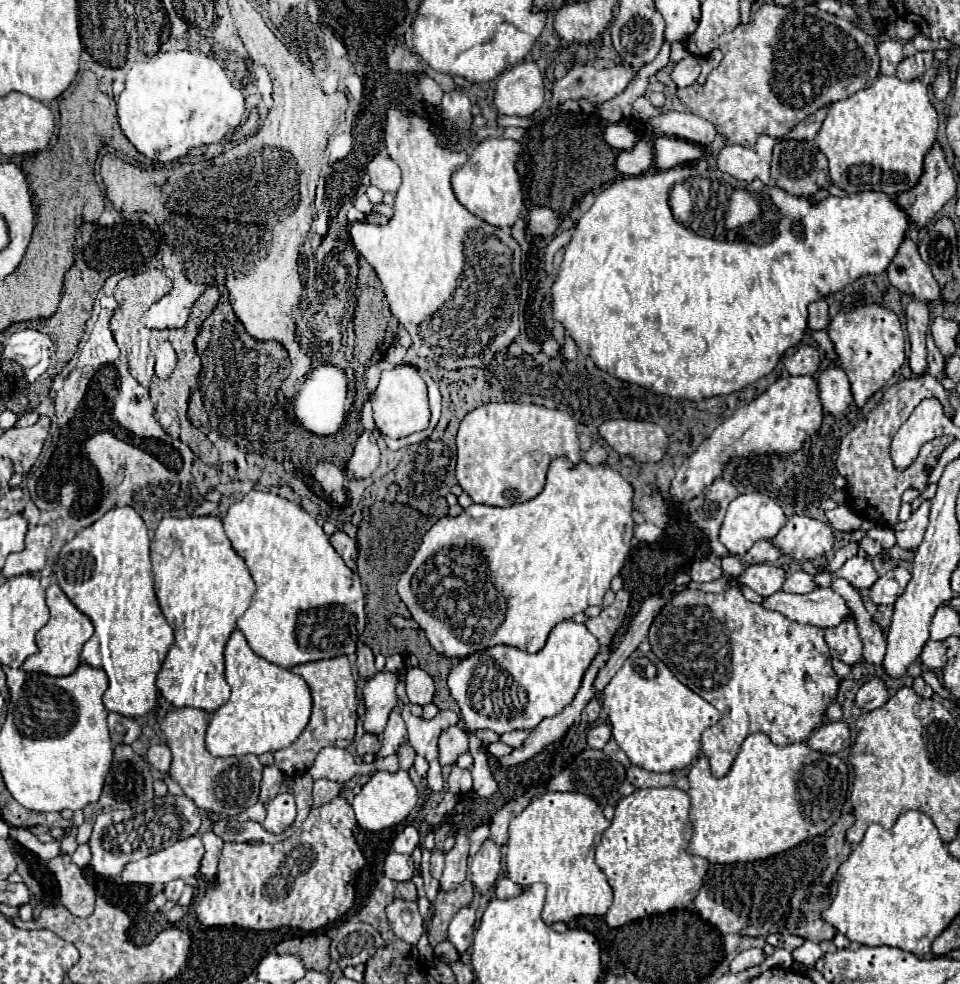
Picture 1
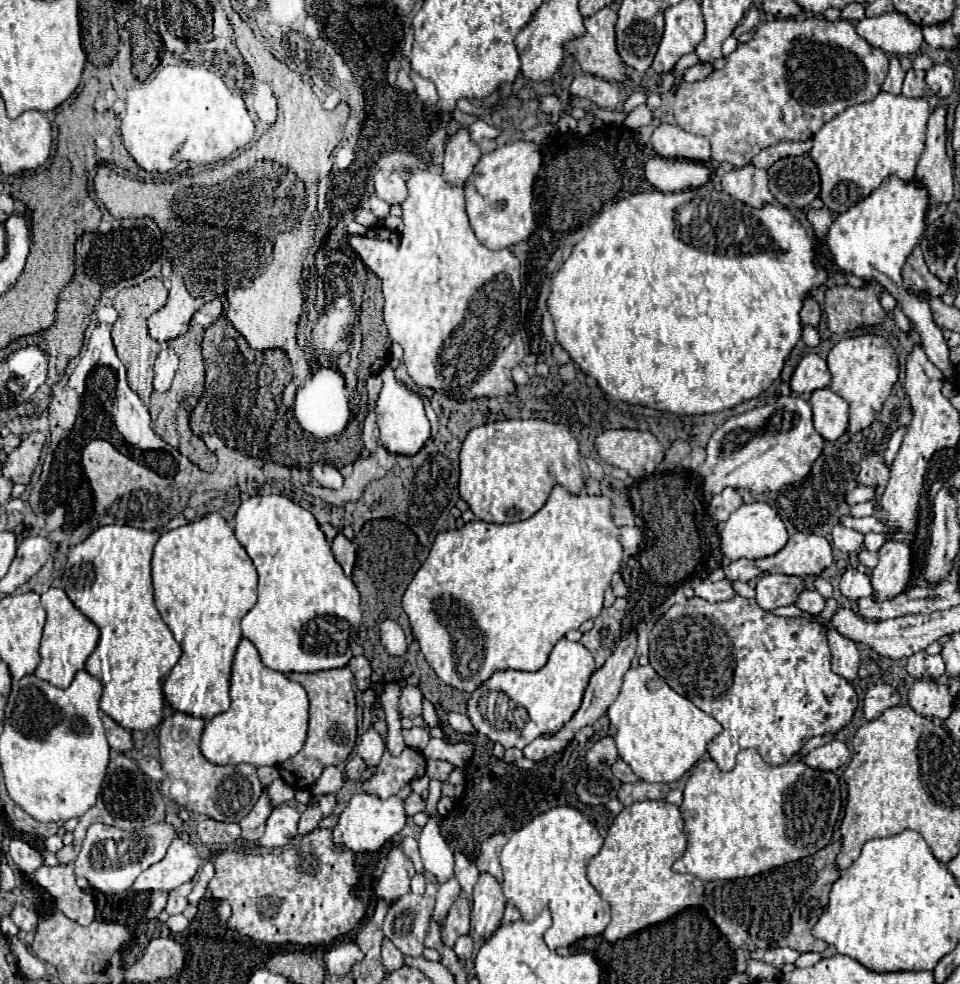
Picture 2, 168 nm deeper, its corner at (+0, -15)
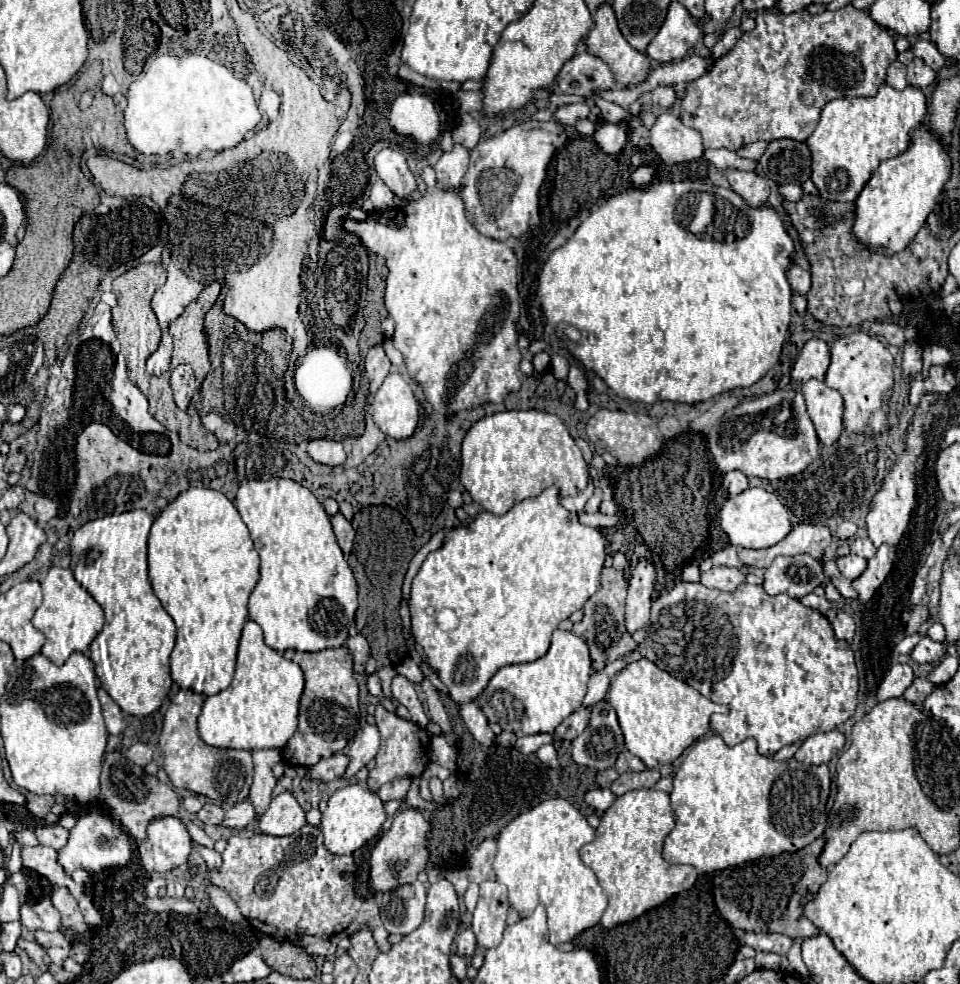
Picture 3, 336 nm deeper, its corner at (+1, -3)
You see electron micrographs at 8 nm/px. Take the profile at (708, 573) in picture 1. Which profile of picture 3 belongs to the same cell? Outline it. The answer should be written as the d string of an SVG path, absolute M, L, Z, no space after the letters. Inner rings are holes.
M714 567L706 571L700 579L700 583L706 585L708 589L720 589L728 593L732 593L744 581L746 581L746 575L742 573L742 569L736 569L736 567Z

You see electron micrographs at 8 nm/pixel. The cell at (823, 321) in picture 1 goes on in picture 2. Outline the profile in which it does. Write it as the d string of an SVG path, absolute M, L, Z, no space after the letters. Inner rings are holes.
M807 297L805 305L801 309L801 323L811 325L811 327L817 329L819 321L821 321L821 309L819 309L819 305L817 305L817 301L813 297Z

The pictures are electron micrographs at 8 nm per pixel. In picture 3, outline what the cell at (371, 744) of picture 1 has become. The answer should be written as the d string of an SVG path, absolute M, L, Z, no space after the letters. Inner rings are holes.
M336 753L330 759L320 759L314 767L308 769L308 775L312 781L326 783L326 781L340 777L344 773L346 765L348 765L348 757L344 753Z

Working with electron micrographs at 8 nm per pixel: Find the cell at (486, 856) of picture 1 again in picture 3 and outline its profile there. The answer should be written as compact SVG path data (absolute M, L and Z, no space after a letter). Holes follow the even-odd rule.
M484 881L480 885L480 899L472 913L472 931L480 949L496 947L502 941L506 927L508 895L506 887L496 881Z

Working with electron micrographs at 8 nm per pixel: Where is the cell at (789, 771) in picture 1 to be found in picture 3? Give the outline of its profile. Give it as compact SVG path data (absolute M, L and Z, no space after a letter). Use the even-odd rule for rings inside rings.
M708 735L704 739L698 739L686 759L682 757L682 763L680 767L676 769L676 775L674 775L674 789L670 793L670 801L672 801L672 811L674 811L674 821L676 821L676 827L666 835L664 839L664 851L662 851L662 857L668 861L668 863L686 863L686 865L692 865L698 873L712 873L712 871L722 871L722 869L728 869L728 867L740 867L742 863L746 861L754 861L754 859L760 859L760 857L772 857L772 855L780 855L784 851L788 853L794 853L806 845L810 845L814 839L822 837L824 833L824 827L826 827L826 801L828 801L828 793L830 793L830 773L828 773L828 767L826 765L804 765L796 759L790 759L790 761L774 761L770 757L764 757L758 753L756 749L756 739L744 739L740 741L738 745L734 747L728 747L724 743L724 739L720 739L720 735Z

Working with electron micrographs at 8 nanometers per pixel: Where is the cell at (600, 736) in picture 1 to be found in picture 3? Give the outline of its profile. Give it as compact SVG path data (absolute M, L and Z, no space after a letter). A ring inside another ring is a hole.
M608 701L590 707L590 723L582 735L572 741L572 759L596 771L614 767L624 749L624 735L618 725L614 707Z

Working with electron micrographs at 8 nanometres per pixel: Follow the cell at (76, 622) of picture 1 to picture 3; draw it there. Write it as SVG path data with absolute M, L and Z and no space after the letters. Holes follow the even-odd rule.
M52 567L48 575L42 581L44 601L36 609L32 617L32 625L40 629L46 637L46 643L42 647L42 655L46 655L52 663L62 665L74 651L88 653L90 643L104 627L104 611L94 601L94 597L74 579L72 569L64 567Z

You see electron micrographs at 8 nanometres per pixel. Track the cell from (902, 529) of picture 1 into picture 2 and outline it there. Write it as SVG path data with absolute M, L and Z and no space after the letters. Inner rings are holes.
M887 541L879 549L879 565L873 569L873 589L879 601L899 595L913 575L913 547L909 543Z

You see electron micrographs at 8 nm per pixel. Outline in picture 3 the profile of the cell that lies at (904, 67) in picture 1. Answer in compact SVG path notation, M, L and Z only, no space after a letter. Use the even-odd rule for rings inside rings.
M914 57L912 63L908 65L908 85L924 89L930 83L934 83L936 79L936 71L932 71L922 59Z

